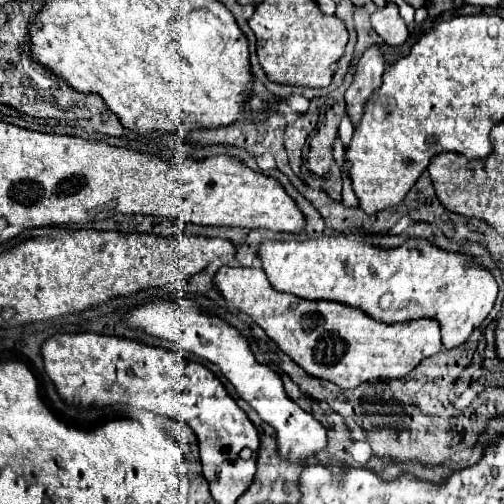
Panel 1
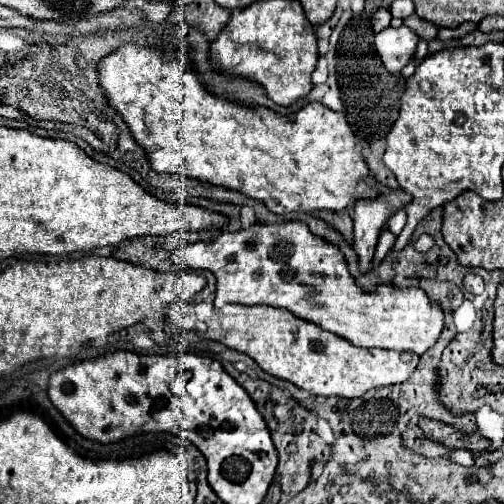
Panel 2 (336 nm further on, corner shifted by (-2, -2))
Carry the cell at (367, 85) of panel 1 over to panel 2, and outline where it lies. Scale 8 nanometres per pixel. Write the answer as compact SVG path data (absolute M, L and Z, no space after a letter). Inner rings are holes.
M383 189L383 193L373 201L359 201L353 209L353 249L359 255L359 271L367 273L375 255L379 231L385 227L387 219L411 203L411 195L405 191Z

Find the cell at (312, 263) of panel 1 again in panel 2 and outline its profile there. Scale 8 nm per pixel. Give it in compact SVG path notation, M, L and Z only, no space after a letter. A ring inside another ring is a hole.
M287 221L275 225L255 225L251 229L241 231L225 231L213 241L199 241L193 245L185 245L171 255L171 261L183 269L205 269L217 277L215 289L215 307L223 307L225 303L239 305L269 305L291 311L295 317L311 321L321 329L335 333L357 347L379 347L379 349L395 349L395 351L411 351L423 355L441 335L443 329L443 311L439 305L431 303L431 299L417 287L397 289L393 285L379 285L375 293L361 291L345 265L341 251L335 245L327 245L315 237L309 227L301 221Z

